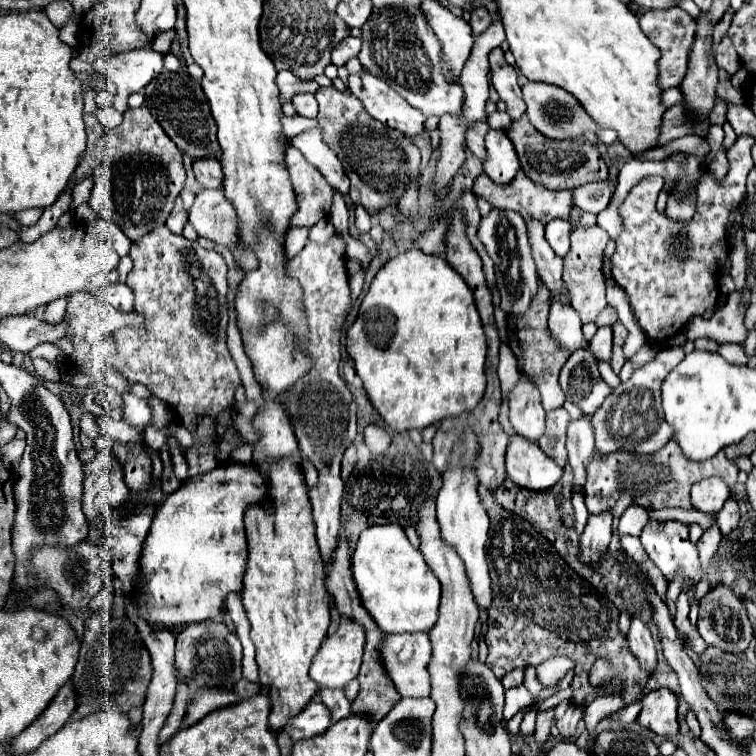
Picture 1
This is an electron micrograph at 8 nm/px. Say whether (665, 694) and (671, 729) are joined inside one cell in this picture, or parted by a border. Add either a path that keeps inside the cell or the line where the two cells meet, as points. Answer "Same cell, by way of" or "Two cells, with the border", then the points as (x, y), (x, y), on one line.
Same cell, by way of (663, 726)

